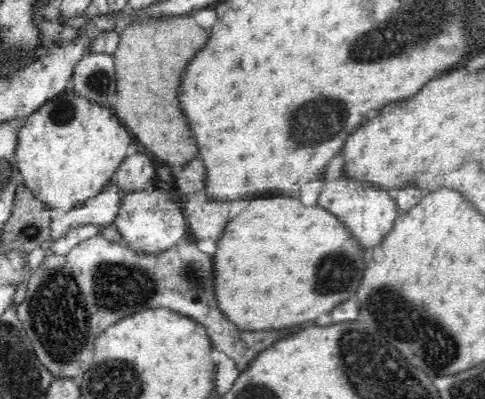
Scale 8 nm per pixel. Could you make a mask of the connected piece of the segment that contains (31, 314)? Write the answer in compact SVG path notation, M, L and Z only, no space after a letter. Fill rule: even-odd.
M101 233L76 244L66 255L50 255L28 275L25 299L17 306L17 318L22 322L28 339L32 342L37 358L54 377L81 378L94 361L94 341L112 323L118 323L124 316L134 315L146 309L165 307L189 316L204 324L216 352L225 353L236 361L236 369L244 373L256 357L272 347L276 341L289 337L300 330L298 325L281 330L244 331L222 312L216 298L216 265L214 255L202 253L195 240L184 239L178 245L160 252L146 255L127 247L121 242L110 241Z

